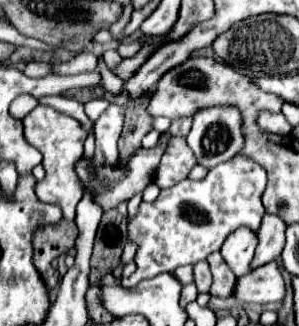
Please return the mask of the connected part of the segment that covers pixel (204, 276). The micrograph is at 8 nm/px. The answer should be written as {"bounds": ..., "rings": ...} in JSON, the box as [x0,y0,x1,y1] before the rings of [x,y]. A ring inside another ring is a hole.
{"bounds":[193,260,212,292],"rings":[[[206,260],[200,261],[193,266],[194,282],[197,290],[208,292],[212,284],[212,274]]]}

